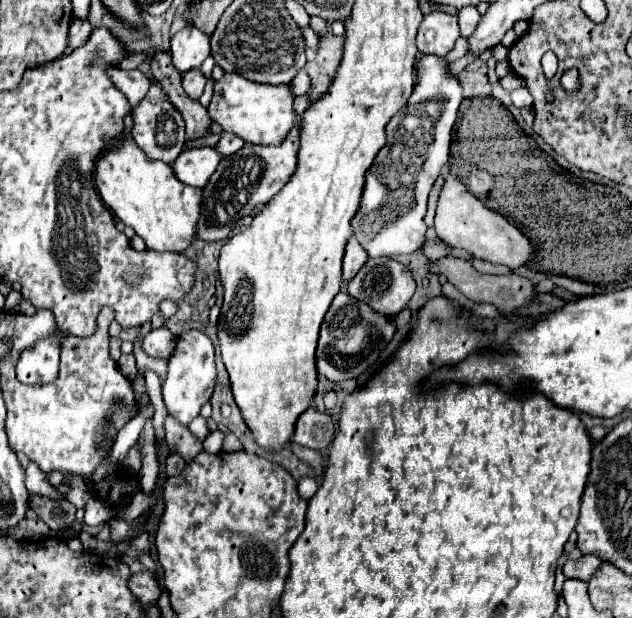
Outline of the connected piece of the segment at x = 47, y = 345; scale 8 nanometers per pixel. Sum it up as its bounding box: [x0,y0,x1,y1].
[16,339,60,384]

